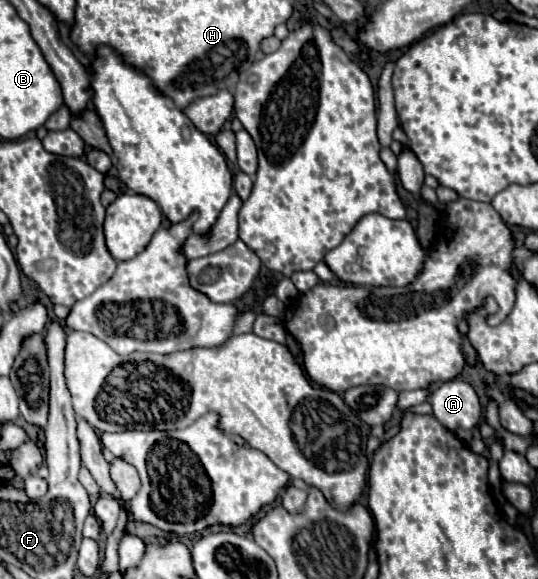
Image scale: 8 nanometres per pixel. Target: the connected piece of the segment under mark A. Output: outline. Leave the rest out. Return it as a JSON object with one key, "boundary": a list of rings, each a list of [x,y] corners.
{"boundary":[[[449,380],[437,386],[429,402],[433,406],[433,416],[449,430],[455,428],[475,428],[481,418],[481,404],[471,384],[463,380]]]}

